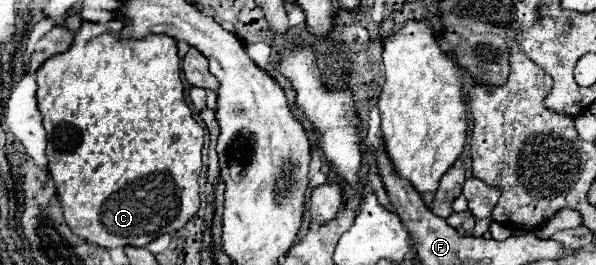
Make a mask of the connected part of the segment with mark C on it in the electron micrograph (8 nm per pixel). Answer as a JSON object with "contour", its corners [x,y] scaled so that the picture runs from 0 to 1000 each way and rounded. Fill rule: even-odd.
{"contour":[[[183,75],[176,91],[166,83],[139,83],[129,113],[122,166],[112,196],[102,196],[69,242],[62,264],[62,400],[72,438],[72,483],[79,498],[79,596],[82,596],[82,642],[96,709],[99,762],[106,777],[106,815],[116,860],[173,936],[200,936],[200,928],[243,928],[253,906],[267,898],[270,883],[290,883],[300,860],[310,853],[310,838],[327,815],[334,792],[334,649],[337,649],[337,558],[341,558],[341,483],[331,468],[331,453],[320,438],[320,415],[314,385],[307,377],[307,309],[304,309],[304,257],[300,257],[300,211],[297,211],[297,158],[287,151],[277,128],[250,128],[237,151],[206,151],[200,136],[203,121],[200,75]]]}

